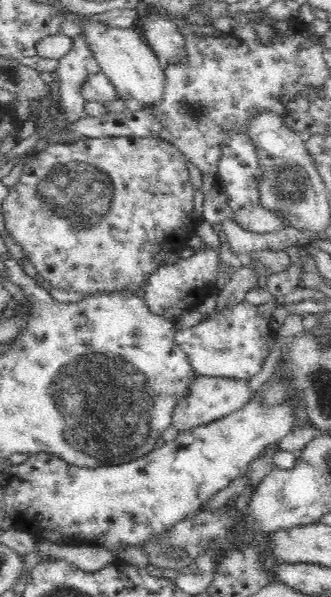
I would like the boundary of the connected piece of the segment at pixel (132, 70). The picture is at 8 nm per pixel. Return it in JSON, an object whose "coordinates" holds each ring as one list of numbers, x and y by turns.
{"coordinates":[[87,18,80,22,81,34,86,36,100,71,111,81,119,97,124,100,135,99,143,104,144,109,163,101,167,87,166,69,159,64,157,54,149,48,150,45,142,37,139,28,109,27]]}

